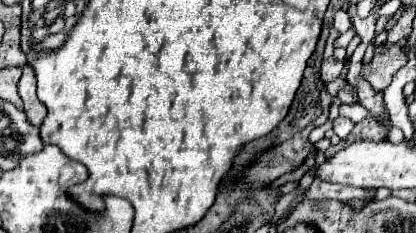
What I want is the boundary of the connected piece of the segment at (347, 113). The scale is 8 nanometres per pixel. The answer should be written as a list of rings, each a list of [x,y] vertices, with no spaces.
[[[354,103],[354,105],[340,105],[340,115],[352,119],[354,123],[360,123],[360,121],[364,121],[364,119],[380,121],[380,117],[376,117],[372,111],[368,111],[368,109],[362,107],[360,103]]]

